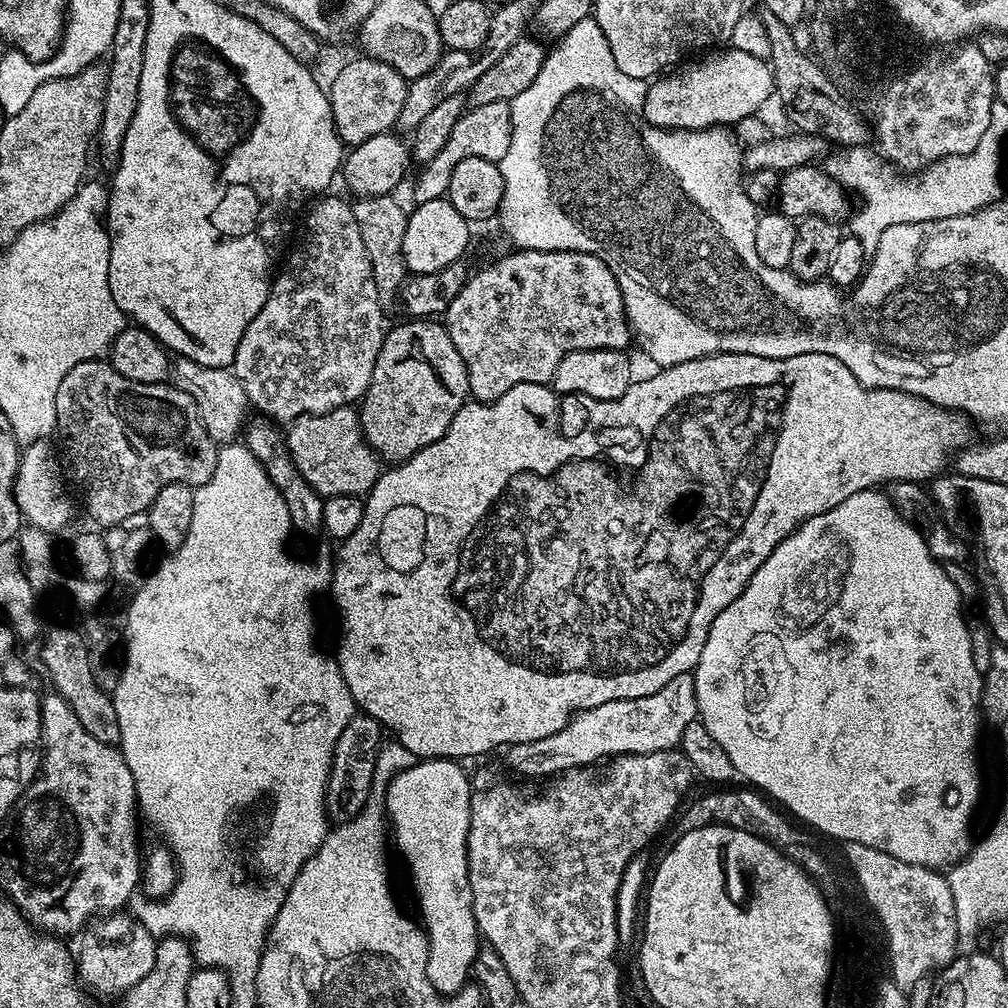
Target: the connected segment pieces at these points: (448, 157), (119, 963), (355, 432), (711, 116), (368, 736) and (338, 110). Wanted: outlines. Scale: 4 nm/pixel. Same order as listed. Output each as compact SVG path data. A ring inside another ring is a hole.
M509 101L489 102L487 106L469 107L462 118L458 118L458 126L454 126L446 146L442 151L434 154L429 164L419 169L420 177L412 188L413 201L434 202L447 197L450 186L450 174L454 174L454 166L466 158L486 158L499 161L506 158L506 150L510 150L510 134L512 133L512 106Z
M117 910L103 918L93 919L79 937L78 976L89 993L97 992L100 996L119 998L158 967L157 937L135 915L128 913L127 916L126 913Z
M355 407L330 410L321 416L300 416L287 425L286 447L298 474L321 496L363 497L382 471L382 460L368 445Z
M733 47L728 52L720 51L724 50L713 51L708 54L713 56L705 55L700 58L705 60L697 64L685 63L653 79L644 99L644 119L656 128L697 132L700 128L735 126L747 116L757 115L759 108L774 96L769 61L754 58L754 54L742 54L742 50Z
M363 714L352 716L346 730L342 730L332 755L332 775L328 778L326 811L329 821L353 820L368 805L372 796L376 759L382 743L380 732L382 733L380 721Z
M361 55L359 59L342 65L332 80L332 88L327 89L336 133L348 146L366 142L366 138L374 138L374 134L393 131L408 93L409 81L394 66L370 56Z

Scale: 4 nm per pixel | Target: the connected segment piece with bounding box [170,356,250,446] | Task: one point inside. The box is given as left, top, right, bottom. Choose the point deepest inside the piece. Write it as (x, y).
(221, 403)

